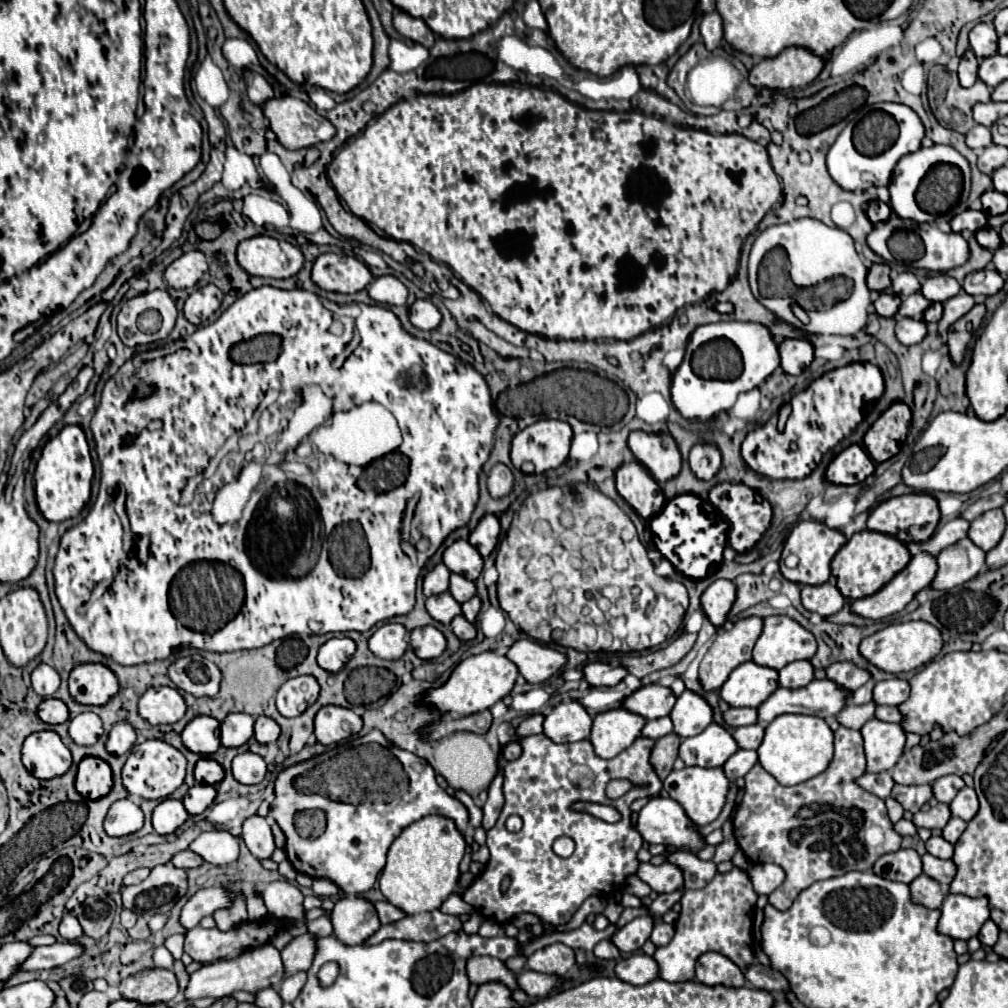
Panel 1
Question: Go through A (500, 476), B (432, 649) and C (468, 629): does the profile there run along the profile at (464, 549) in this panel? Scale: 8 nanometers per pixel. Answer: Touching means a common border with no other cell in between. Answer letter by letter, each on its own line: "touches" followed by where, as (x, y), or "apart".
A: apart
B: apart
C: apart

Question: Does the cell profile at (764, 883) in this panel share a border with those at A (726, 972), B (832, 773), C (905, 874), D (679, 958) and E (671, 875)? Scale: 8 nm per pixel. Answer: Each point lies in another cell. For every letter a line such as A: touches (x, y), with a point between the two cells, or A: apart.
A: apart
B: touches (779, 867)
C: apart
D: touches (750, 883)
E: apart

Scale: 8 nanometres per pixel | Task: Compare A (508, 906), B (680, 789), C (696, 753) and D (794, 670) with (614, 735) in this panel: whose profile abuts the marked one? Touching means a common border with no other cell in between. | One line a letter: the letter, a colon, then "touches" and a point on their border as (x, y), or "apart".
A: touches (613, 756)
B: apart
C: apart
D: apart

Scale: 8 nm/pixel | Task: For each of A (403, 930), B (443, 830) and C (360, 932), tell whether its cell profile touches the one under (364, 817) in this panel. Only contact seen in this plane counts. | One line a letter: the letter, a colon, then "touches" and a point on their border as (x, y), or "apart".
A: apart
B: touches (410, 824)
C: touches (351, 895)

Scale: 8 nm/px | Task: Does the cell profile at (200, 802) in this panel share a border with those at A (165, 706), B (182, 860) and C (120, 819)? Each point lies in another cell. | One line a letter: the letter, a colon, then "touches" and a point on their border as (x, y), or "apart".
A: apart
B: apart
C: apart

